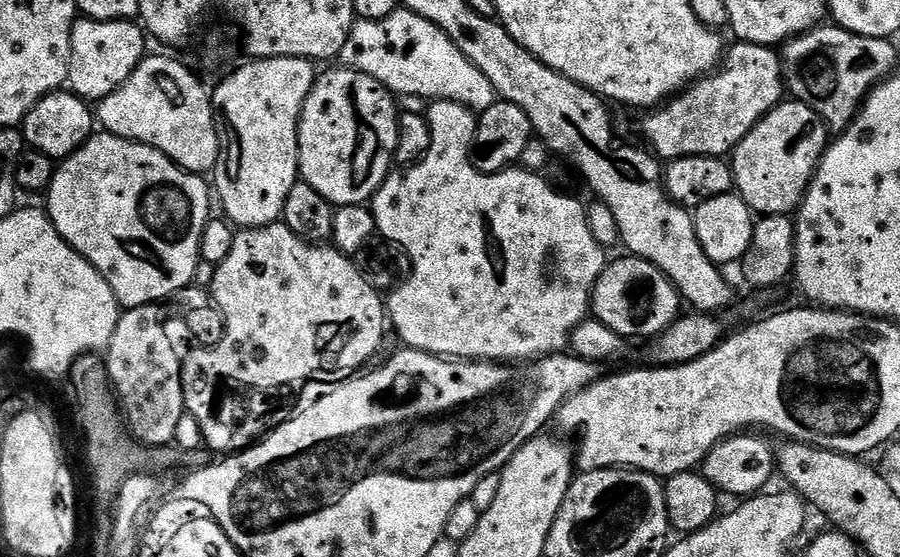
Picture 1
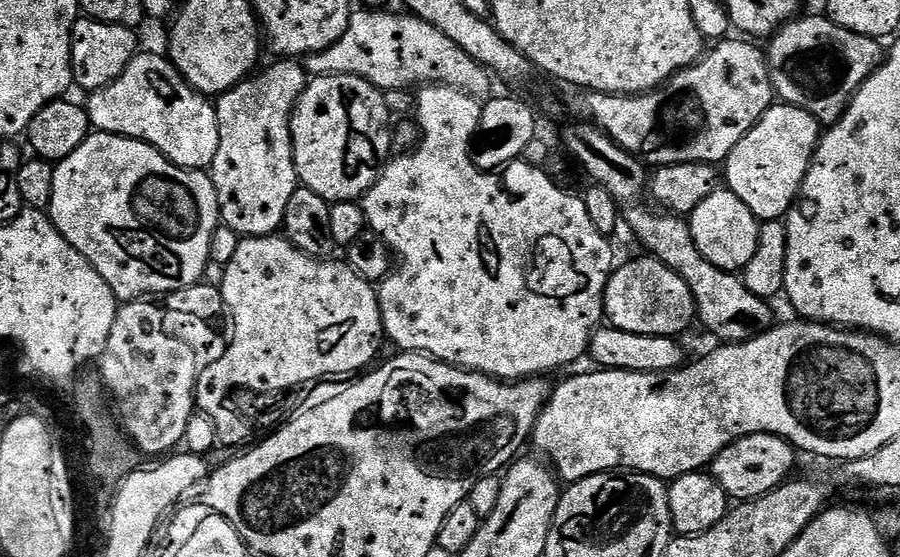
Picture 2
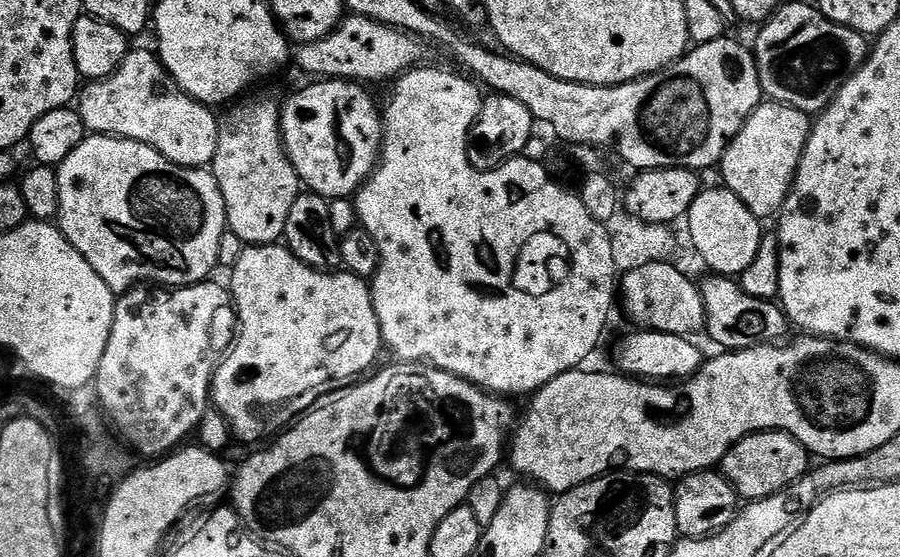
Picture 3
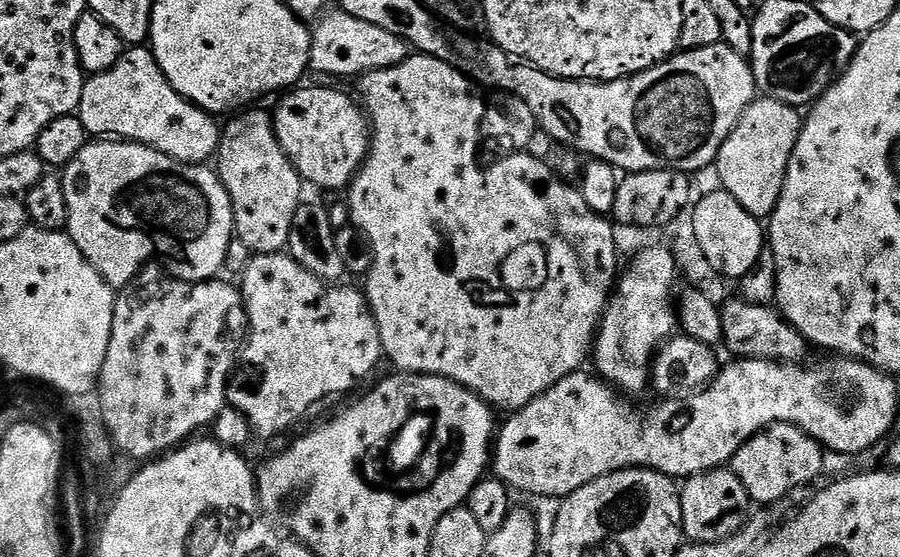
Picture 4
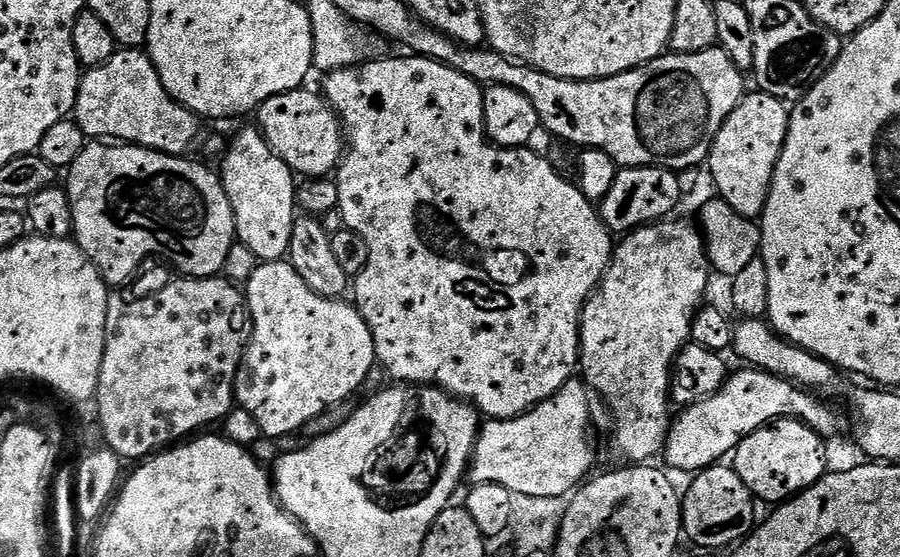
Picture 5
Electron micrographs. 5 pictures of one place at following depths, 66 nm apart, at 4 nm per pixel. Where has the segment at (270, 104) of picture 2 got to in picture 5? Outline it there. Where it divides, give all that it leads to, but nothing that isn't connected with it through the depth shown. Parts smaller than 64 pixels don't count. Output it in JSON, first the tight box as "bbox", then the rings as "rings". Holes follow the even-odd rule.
{"bbox":[222,127,298,261],"rings":[[[259,127],[244,128],[223,155],[222,179],[236,223],[236,239],[254,250],[257,261],[284,260],[298,215],[298,183],[289,168],[266,142]]]}

